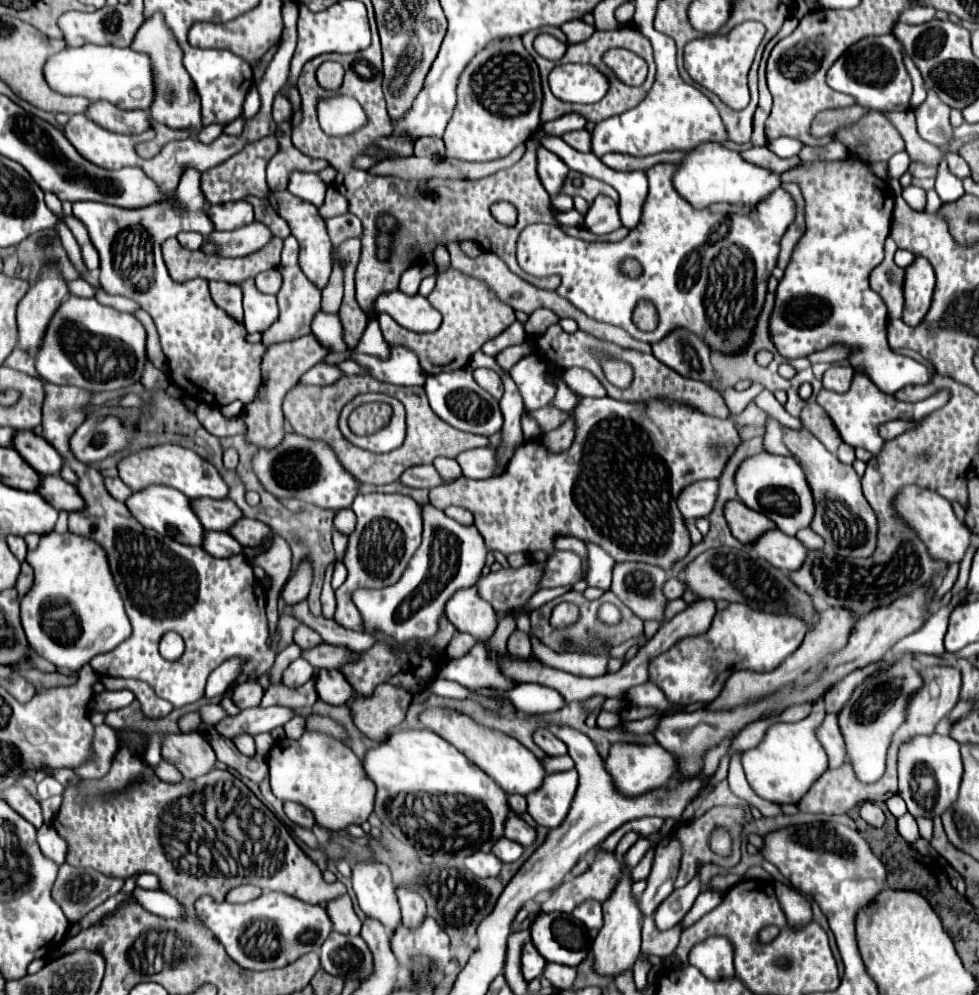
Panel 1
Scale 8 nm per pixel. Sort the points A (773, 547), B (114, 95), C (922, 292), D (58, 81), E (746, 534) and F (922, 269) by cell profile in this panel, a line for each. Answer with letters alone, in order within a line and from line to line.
A
B D
C F
E

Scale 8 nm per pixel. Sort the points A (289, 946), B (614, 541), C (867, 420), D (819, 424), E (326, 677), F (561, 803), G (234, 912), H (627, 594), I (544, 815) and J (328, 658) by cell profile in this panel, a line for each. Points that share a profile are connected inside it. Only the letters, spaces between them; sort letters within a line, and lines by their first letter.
A G
B
C
D
E
F I
H
J

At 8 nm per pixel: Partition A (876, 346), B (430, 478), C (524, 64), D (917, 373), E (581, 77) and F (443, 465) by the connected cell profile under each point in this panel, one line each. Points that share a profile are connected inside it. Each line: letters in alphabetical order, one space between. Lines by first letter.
A D
B
C
E
F

